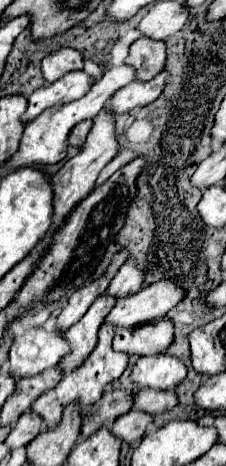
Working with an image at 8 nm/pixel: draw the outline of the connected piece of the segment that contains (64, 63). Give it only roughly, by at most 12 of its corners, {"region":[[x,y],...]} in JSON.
{"region":[[62,46],[42,60],[42,74],[48,82],[64,72],[80,70],[82,54]]}

